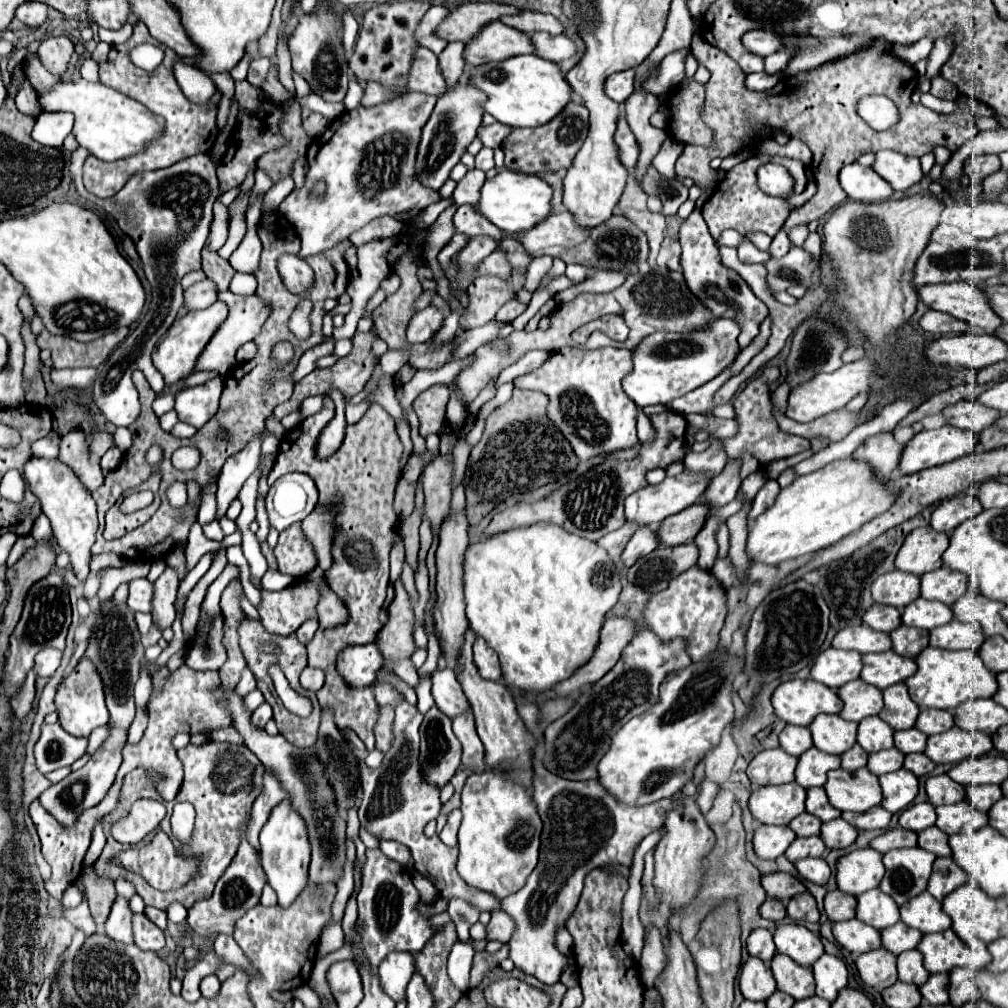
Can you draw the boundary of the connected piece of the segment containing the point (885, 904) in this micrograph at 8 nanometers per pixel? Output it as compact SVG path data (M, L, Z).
M873 888L857 896L857 918L877 930L883 930L899 922L899 908L893 898L887 898L879 888Z

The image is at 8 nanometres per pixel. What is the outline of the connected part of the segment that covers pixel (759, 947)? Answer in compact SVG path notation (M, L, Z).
M753 930L747 938L747 952L751 956L761 958L765 964L769 964L775 956L775 942L773 942L773 934L769 930Z

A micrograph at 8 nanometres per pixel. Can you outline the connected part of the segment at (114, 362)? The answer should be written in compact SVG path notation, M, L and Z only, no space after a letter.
M77 148L71 158L71 174L77 192L85 200L91 200L107 214L111 214L117 220L119 228L127 236L131 236L137 246L145 276L153 288L153 304L157 304L147 308L147 314L123 340L123 344L119 344L117 350L109 356L99 372L99 378L93 384L91 400L101 410L101 414L115 426L129 426L131 422L135 422L141 410L137 390L131 382L131 372L141 370L155 394L161 394L165 388L163 376L151 364L151 352L157 340L173 324L175 314L183 304L183 288L179 284L181 278L187 272L201 268L201 250L207 242L209 224L213 220L213 204L219 196L219 180L213 180L215 174L207 174L207 166L211 162L209 156L197 154L163 170L139 172L115 194L115 198L101 200L89 194L83 186L83 162L87 160L87 156L91 156L87 148Z

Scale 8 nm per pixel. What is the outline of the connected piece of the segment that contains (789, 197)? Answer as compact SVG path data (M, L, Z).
M765 164L757 170L759 176L759 188L769 196L785 198L791 206L791 212L801 208L813 194L815 194L815 182L809 184L809 188L803 194L793 194L793 176L779 164Z

